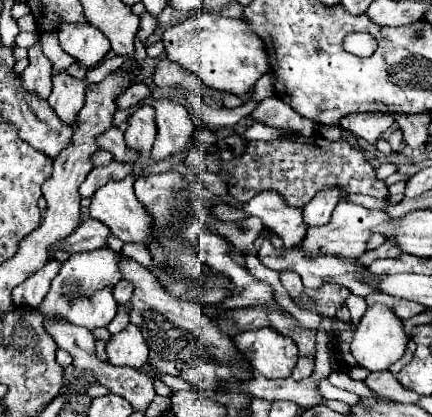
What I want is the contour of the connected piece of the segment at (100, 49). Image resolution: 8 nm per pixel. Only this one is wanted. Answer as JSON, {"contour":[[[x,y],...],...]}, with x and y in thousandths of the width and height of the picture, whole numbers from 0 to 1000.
{"contour":[[[157,58],[134,72],[134,96],[144,120],[167,134],[185,163],[208,163],[255,120],[245,86],[236,86],[213,58]]]}

